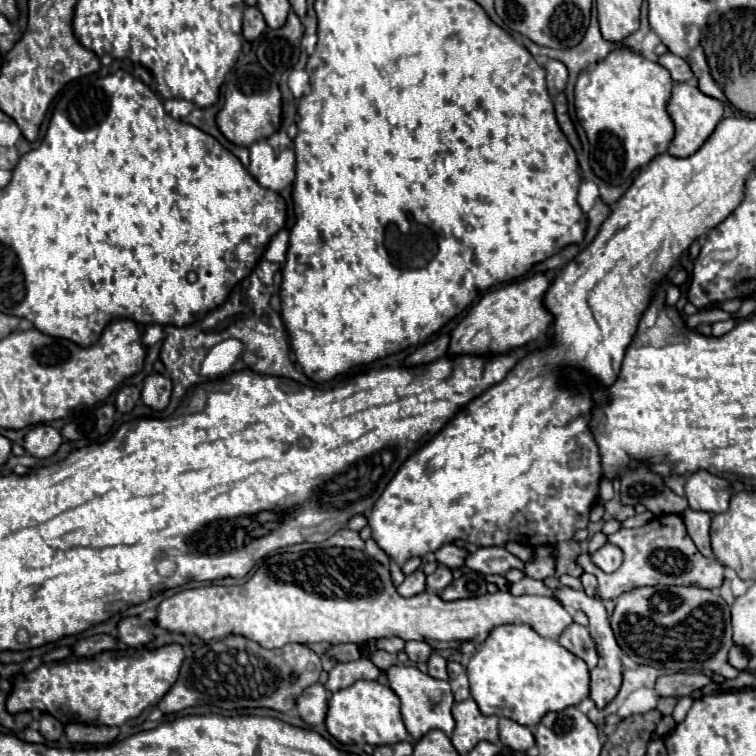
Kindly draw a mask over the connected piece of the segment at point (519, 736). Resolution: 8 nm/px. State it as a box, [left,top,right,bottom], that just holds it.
[499,717,535,751]

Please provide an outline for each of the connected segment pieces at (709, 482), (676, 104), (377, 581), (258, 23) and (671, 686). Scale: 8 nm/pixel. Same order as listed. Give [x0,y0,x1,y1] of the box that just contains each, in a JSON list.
[[685,471,731,513],[667,83,723,157],[155,547,573,651],[243,7,267,41],[655,673,709,697]]

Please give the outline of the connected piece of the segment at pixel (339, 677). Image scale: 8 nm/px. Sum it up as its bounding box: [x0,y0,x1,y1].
[325,657,381,693]

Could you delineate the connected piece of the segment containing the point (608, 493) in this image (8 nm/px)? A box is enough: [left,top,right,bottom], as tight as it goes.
[599,478,614,503]

